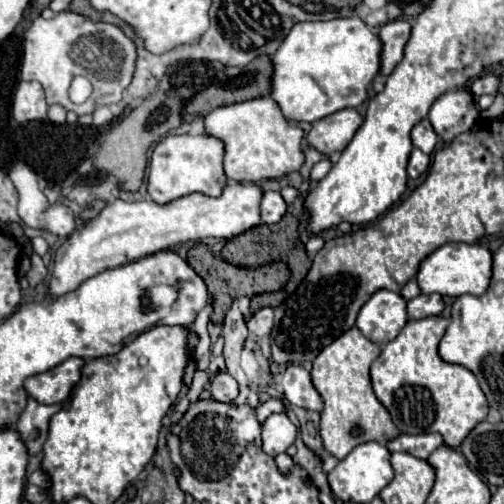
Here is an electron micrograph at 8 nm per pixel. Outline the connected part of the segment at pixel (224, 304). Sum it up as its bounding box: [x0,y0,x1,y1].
[186,243,290,323]

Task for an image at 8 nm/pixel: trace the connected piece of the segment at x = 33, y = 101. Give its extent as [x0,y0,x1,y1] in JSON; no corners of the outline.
[12,81,48,123]

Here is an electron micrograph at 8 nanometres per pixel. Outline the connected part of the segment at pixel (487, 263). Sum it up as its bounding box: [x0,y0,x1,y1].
[416,243,492,297]

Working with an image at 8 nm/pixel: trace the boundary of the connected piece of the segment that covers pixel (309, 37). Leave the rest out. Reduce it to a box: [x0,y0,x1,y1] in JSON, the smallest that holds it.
[272,17,382,123]

